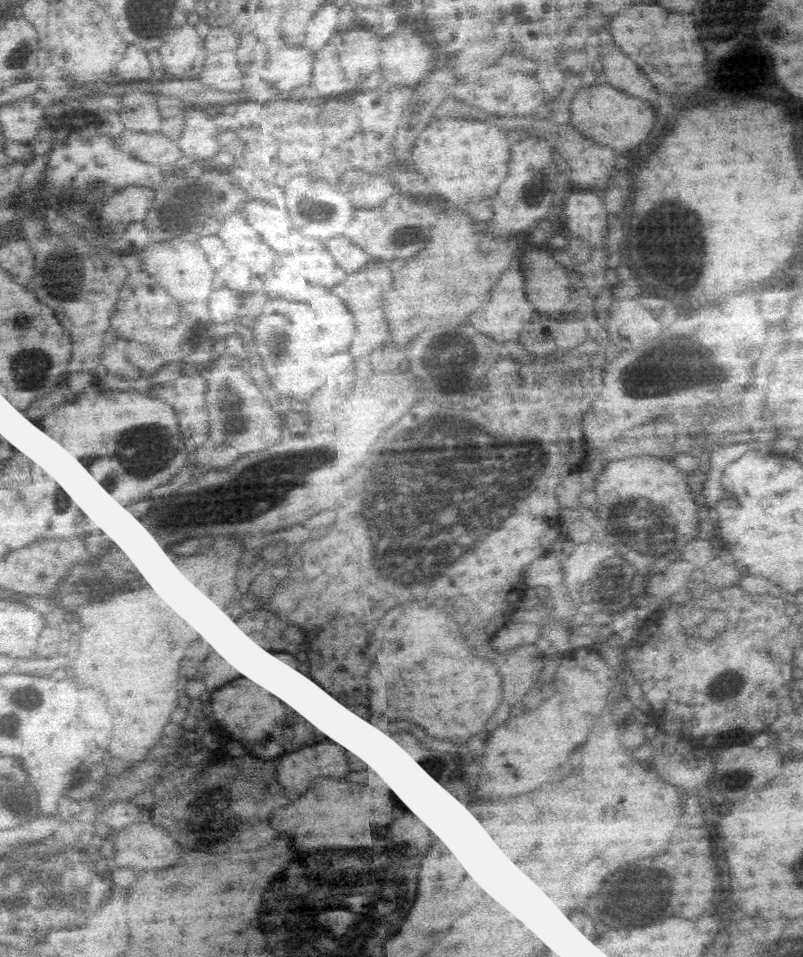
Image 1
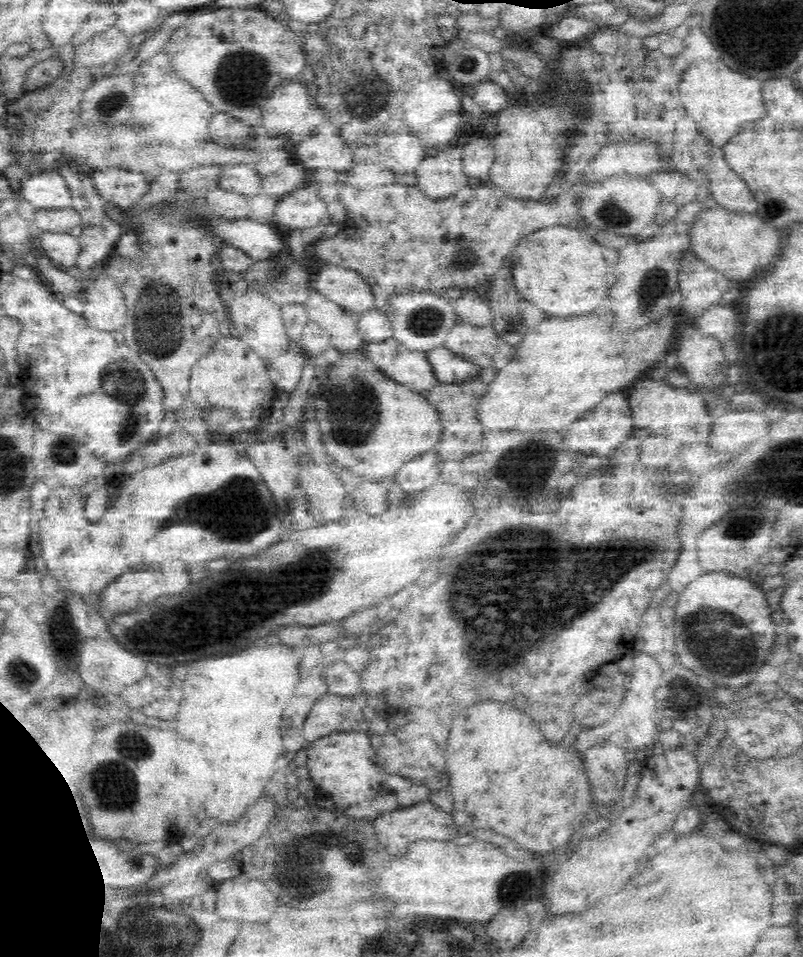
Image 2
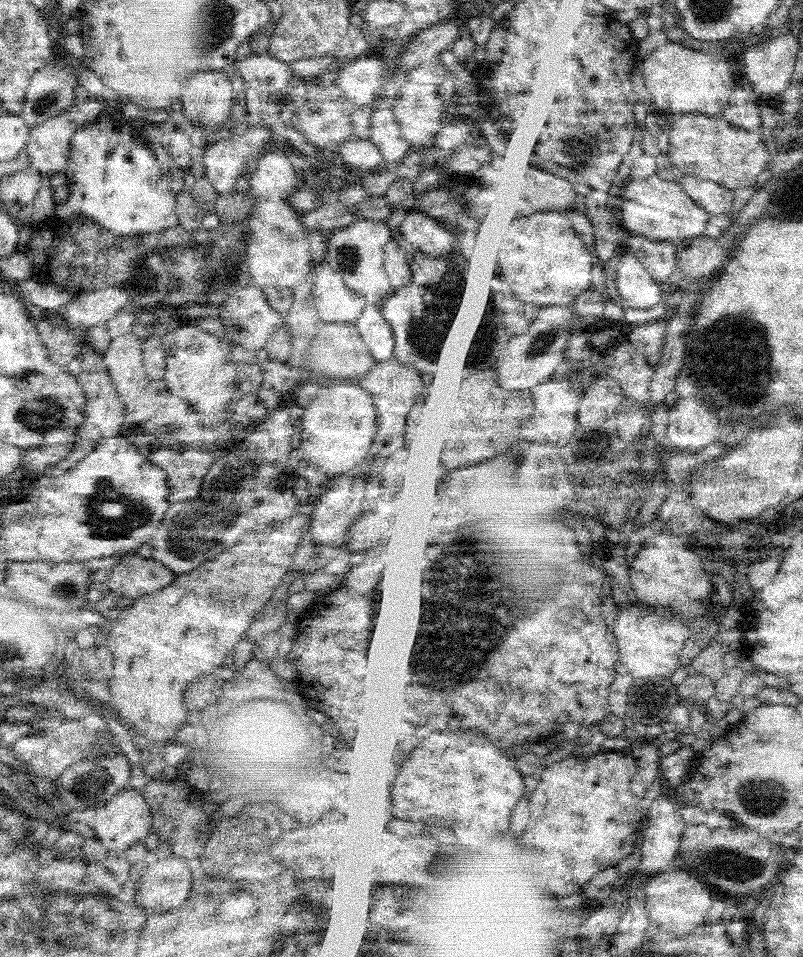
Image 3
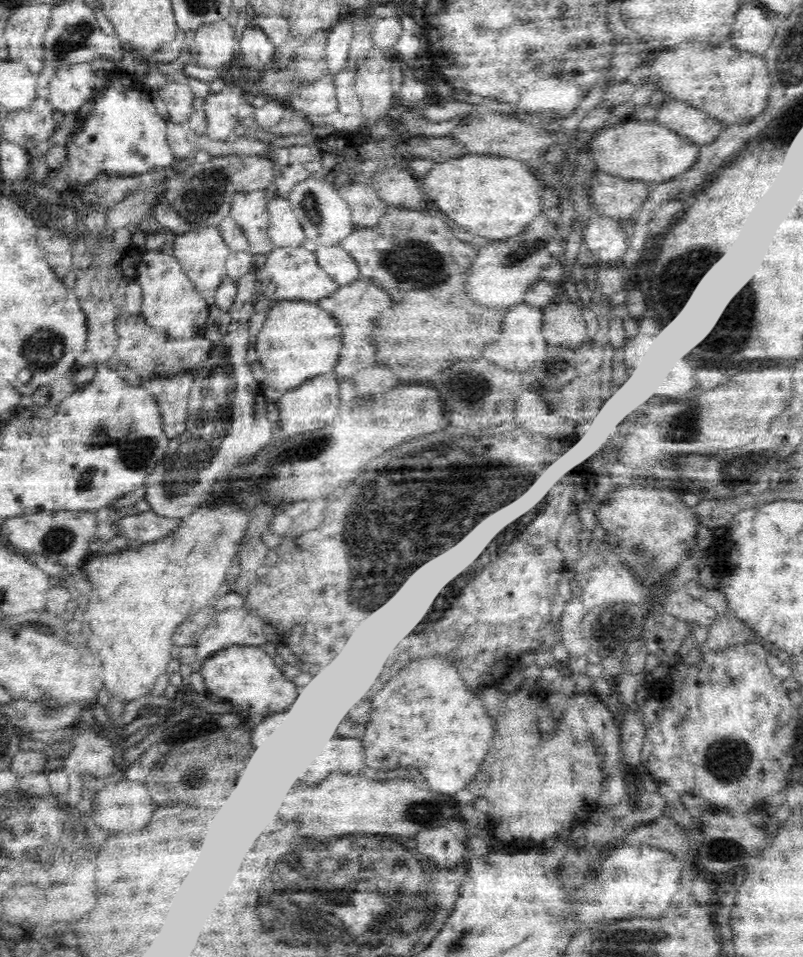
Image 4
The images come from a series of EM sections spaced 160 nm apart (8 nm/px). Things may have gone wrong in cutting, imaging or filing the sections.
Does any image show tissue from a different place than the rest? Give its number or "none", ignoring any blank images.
none

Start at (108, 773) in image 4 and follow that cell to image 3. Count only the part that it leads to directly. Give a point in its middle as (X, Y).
(126, 822)

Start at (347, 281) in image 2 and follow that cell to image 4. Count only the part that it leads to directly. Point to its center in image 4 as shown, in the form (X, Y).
(284, 228)

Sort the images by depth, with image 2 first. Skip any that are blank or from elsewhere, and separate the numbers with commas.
2, 1, 4, 3

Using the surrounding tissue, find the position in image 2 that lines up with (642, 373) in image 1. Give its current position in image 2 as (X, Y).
(732, 488)

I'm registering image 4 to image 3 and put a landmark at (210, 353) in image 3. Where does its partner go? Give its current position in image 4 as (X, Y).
(181, 281)

